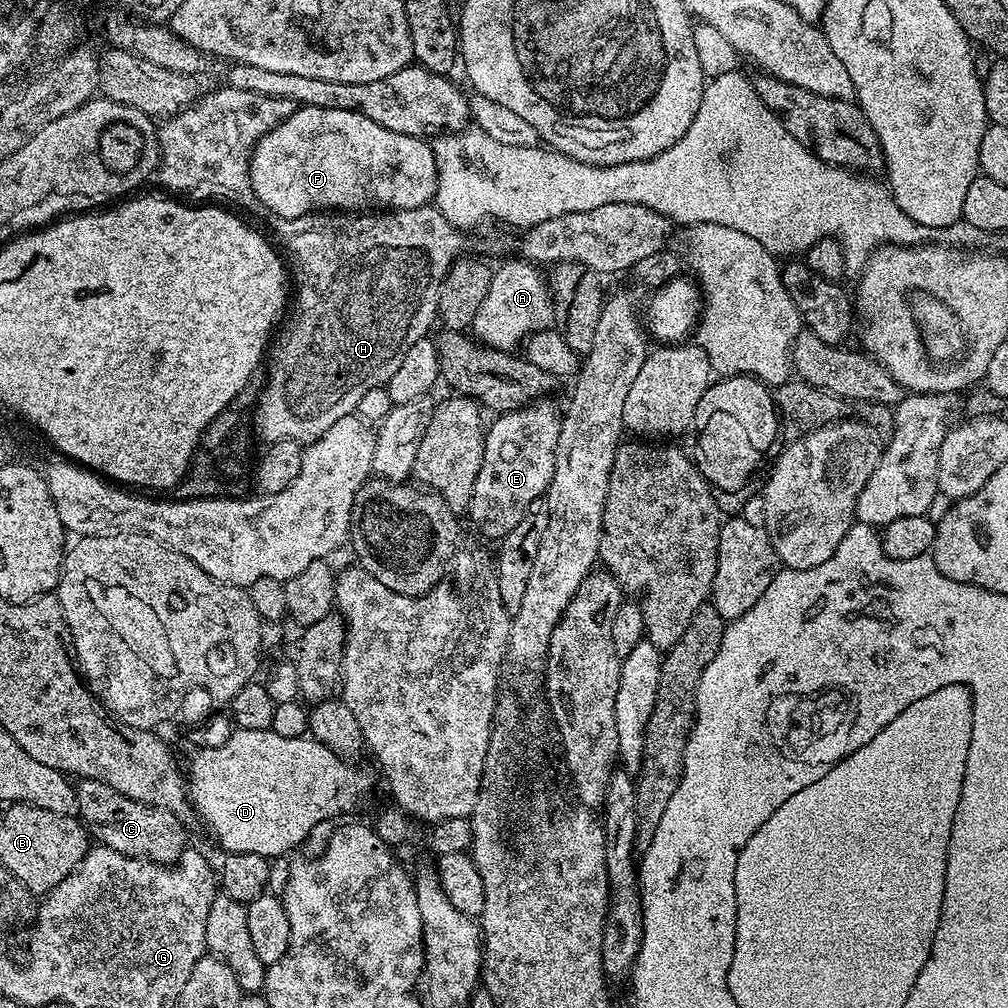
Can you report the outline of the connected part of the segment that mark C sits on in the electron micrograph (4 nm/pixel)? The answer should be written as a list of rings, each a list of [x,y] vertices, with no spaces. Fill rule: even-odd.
[[[80,780],[75,785],[76,812],[79,819],[84,821],[88,835],[97,845],[118,850],[118,854],[127,856],[141,856],[144,860],[153,860],[159,864],[175,864],[180,855],[189,847],[188,832],[184,829],[185,821],[181,817],[167,812],[161,808],[155,808],[149,804],[123,796],[110,786],[106,786],[97,780]]]

